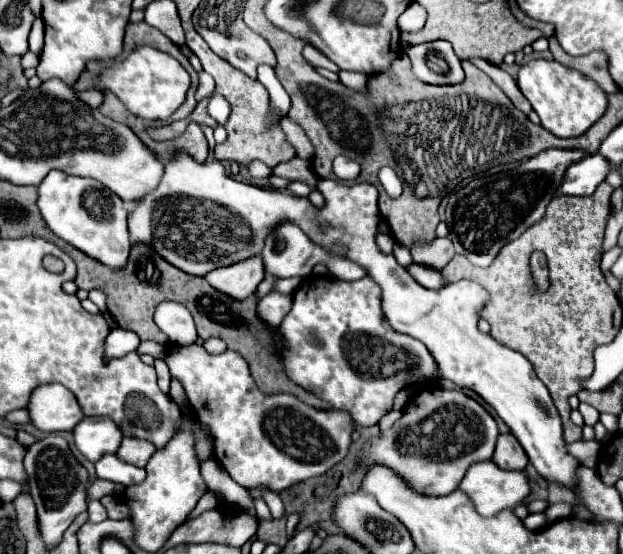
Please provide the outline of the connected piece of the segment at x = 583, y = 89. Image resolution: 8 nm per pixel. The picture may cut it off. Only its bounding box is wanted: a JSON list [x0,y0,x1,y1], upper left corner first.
[516,60,606,138]

